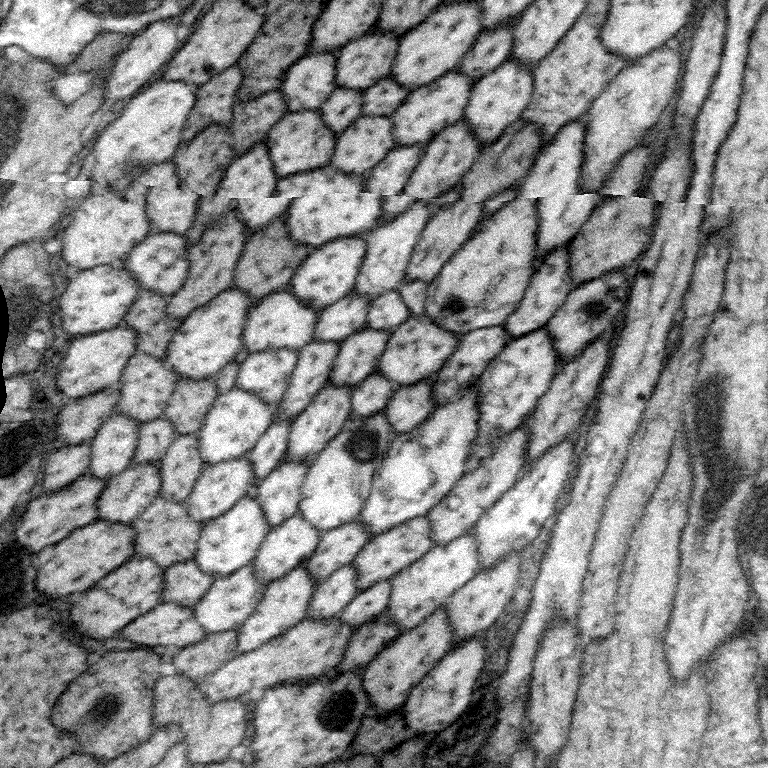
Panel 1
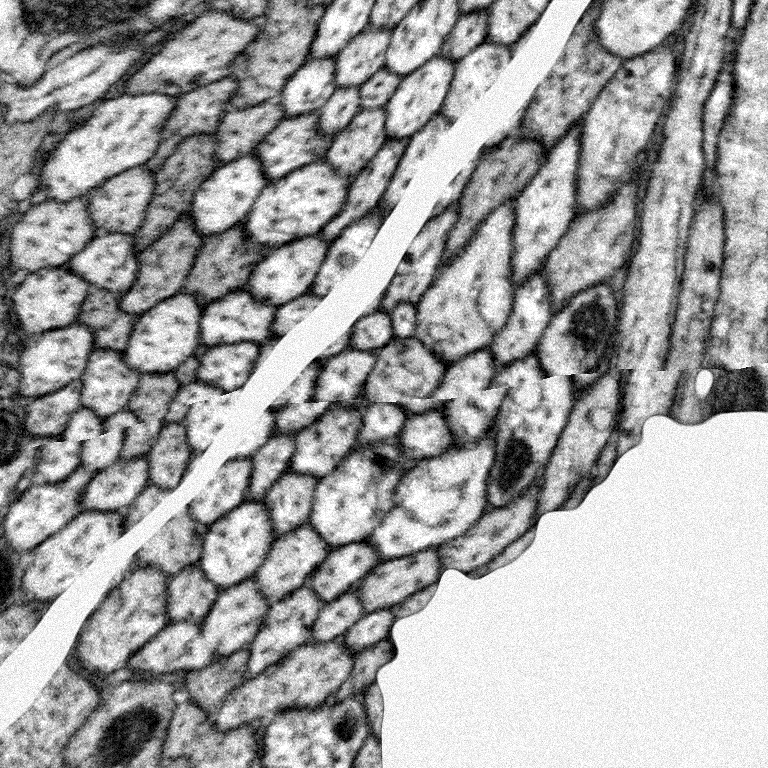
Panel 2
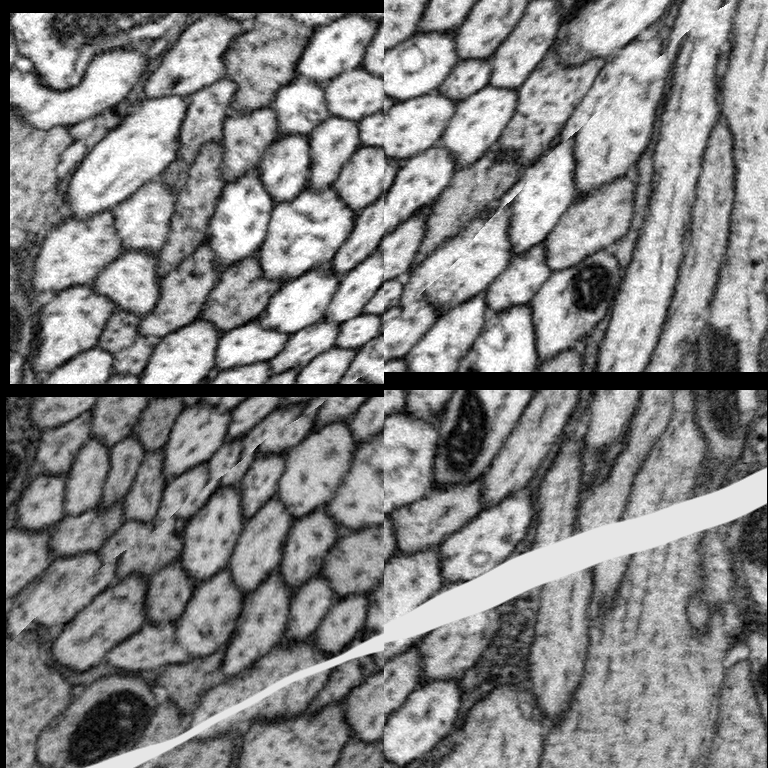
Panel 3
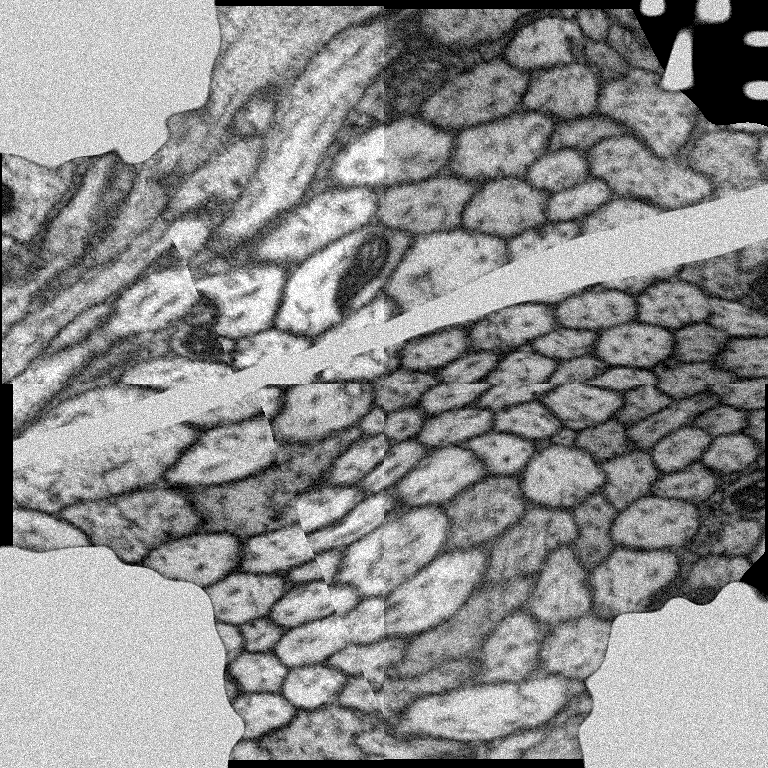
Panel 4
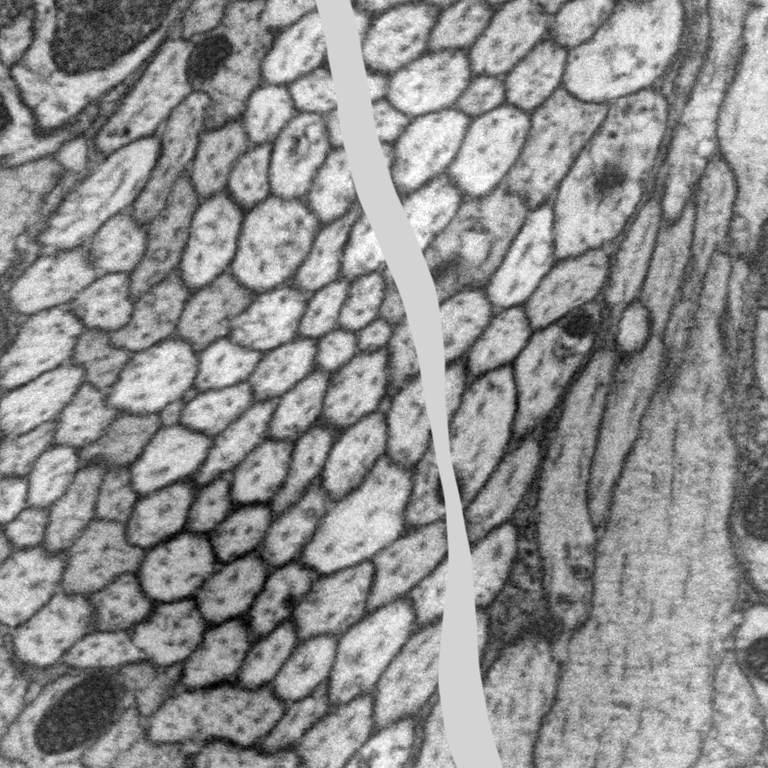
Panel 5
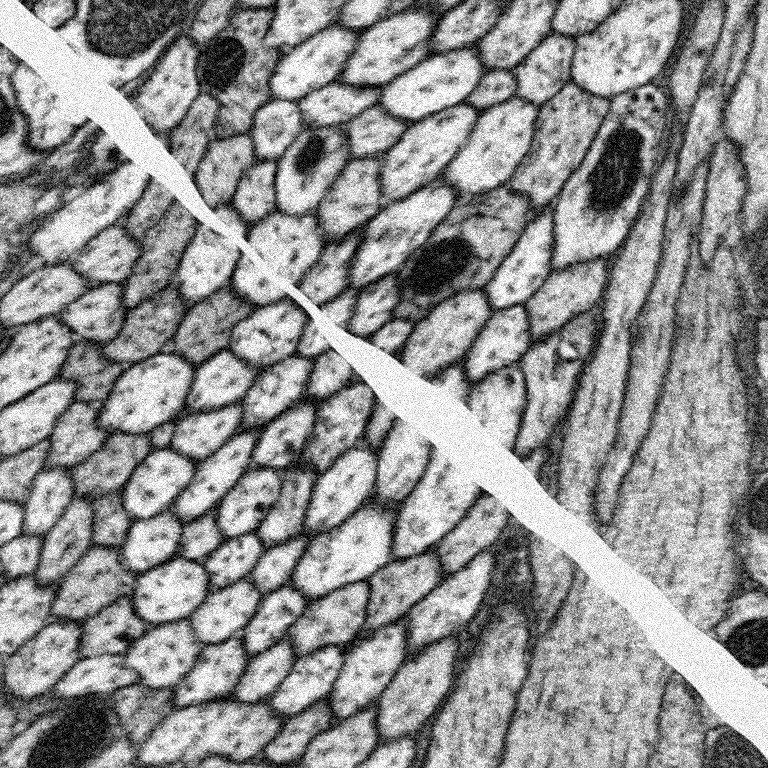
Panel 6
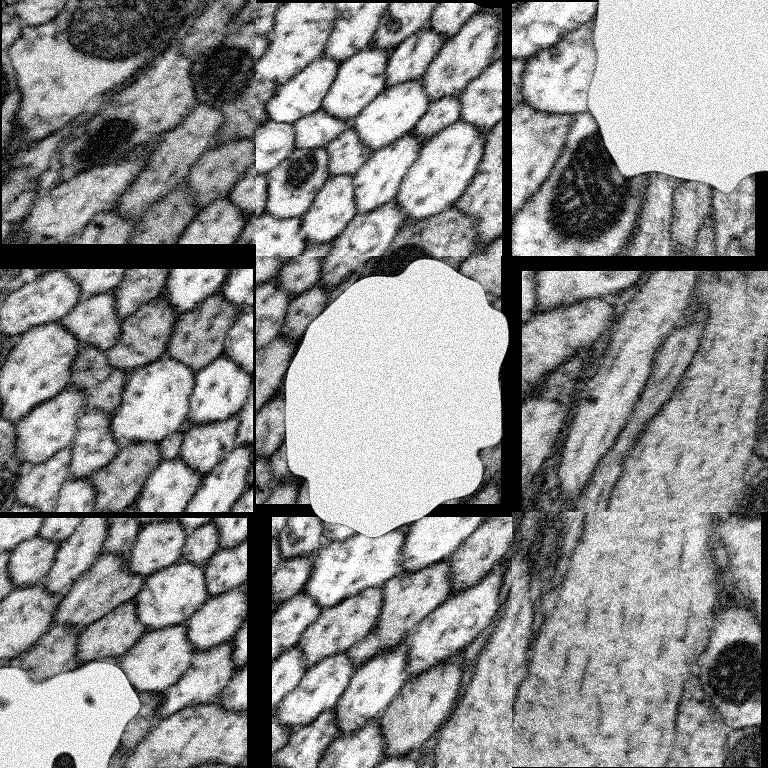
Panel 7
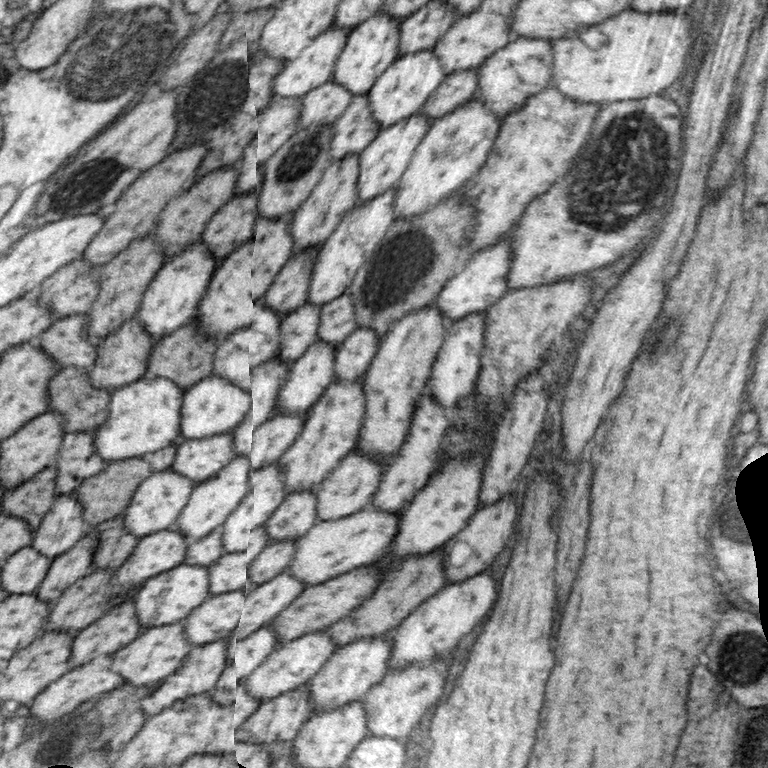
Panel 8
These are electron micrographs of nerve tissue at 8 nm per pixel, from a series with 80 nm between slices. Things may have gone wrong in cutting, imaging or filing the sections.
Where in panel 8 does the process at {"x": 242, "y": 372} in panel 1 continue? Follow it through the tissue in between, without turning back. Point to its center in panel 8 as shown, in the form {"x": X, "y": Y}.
{"x": 197, "y": 460}

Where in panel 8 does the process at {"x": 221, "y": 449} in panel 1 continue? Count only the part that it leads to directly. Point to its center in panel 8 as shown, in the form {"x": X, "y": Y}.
{"x": 155, "y": 507}

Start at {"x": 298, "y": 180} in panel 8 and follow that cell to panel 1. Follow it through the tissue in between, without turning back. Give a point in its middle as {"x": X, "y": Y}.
{"x": 344, "y": 106}

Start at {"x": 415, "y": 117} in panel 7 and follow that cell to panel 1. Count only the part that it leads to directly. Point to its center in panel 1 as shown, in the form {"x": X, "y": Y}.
{"x": 437, "y": 46}

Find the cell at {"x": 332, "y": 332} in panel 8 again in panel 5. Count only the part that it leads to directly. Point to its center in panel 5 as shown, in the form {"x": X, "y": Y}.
{"x": 362, "y": 306}

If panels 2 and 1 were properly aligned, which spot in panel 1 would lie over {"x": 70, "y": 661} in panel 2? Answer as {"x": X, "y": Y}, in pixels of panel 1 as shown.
{"x": 53, "y": 636}

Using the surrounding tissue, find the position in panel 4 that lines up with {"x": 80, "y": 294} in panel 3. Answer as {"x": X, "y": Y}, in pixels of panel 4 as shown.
{"x": 592, "y": 610}

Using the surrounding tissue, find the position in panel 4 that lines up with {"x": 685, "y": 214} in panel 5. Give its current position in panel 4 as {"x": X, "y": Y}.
{"x": 32, "y": 367}

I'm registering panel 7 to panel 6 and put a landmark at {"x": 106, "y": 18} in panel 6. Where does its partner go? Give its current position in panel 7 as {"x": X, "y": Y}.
{"x": 87, "y": 18}

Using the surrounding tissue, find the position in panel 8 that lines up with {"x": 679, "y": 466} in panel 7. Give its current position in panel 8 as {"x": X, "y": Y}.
{"x": 655, "y": 479}

